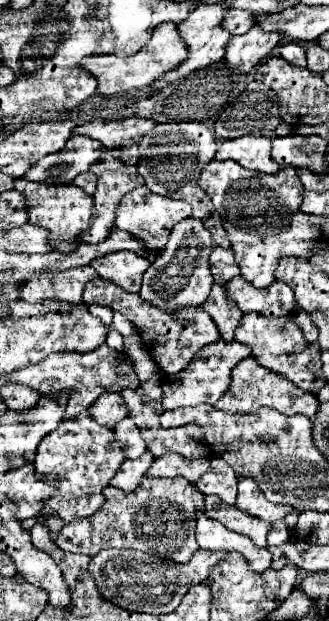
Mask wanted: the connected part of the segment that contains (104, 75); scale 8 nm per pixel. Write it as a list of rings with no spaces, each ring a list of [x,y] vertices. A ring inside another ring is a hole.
[[[164,23],[158,25],[152,33],[152,39],[132,57],[116,57],[116,55],[96,55],[96,57],[88,57],[80,63],[80,67],[88,73],[92,73],[98,81],[98,93],[100,95],[116,95],[120,91],[130,91],[130,89],[138,89],[142,85],[150,85],[154,79],[162,77],[166,71],[174,69],[178,63],[184,61],[188,49],[184,45],[184,41],[178,35],[176,25]]]

